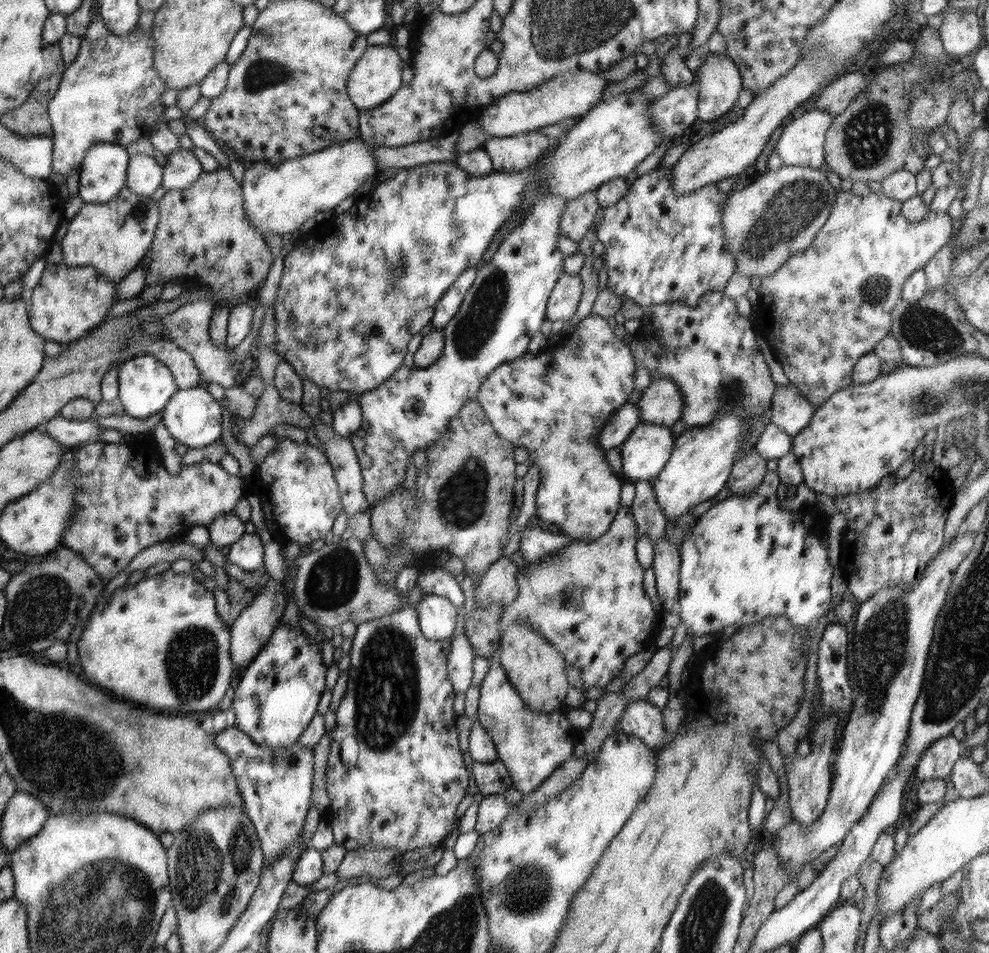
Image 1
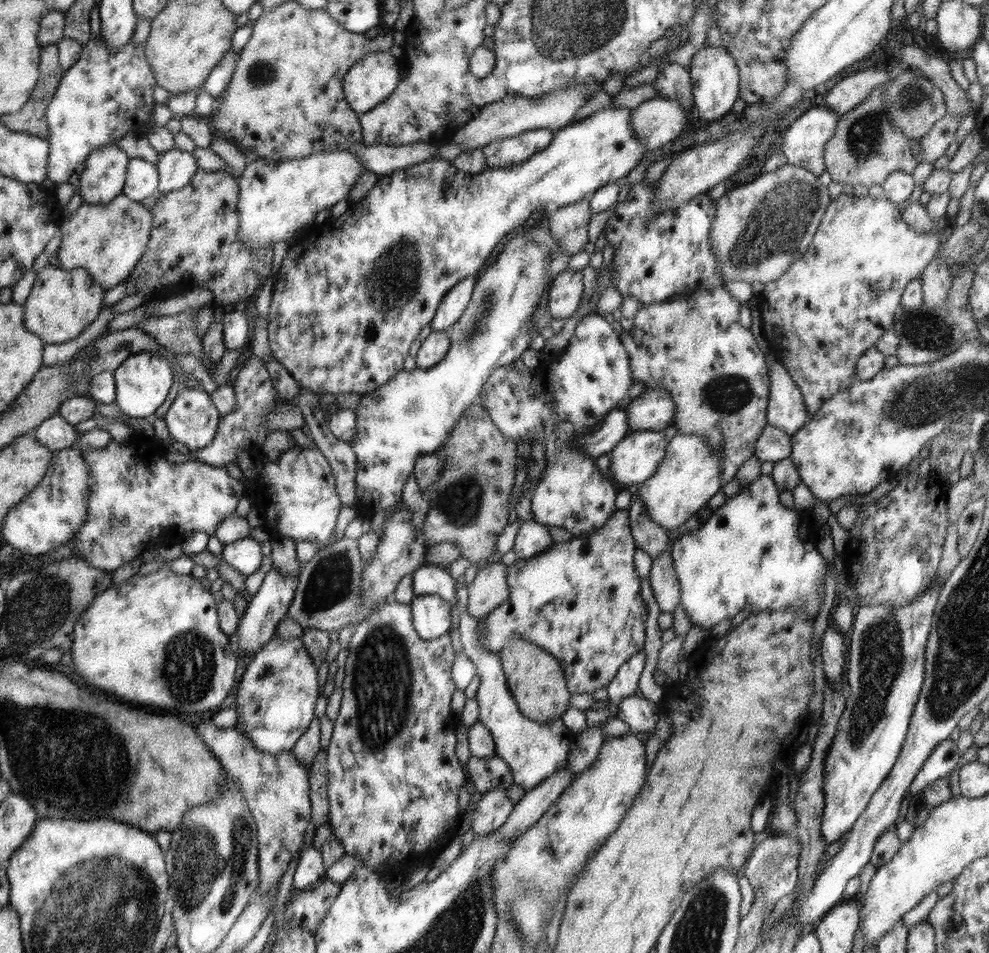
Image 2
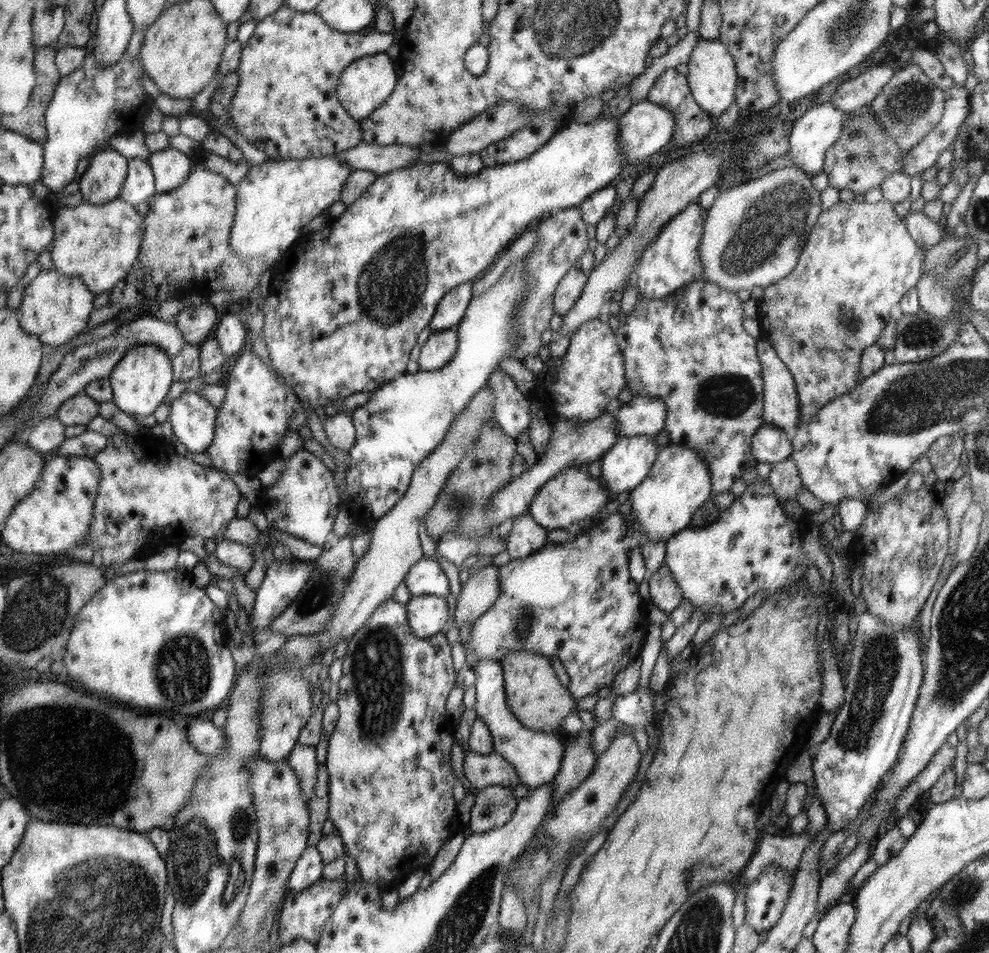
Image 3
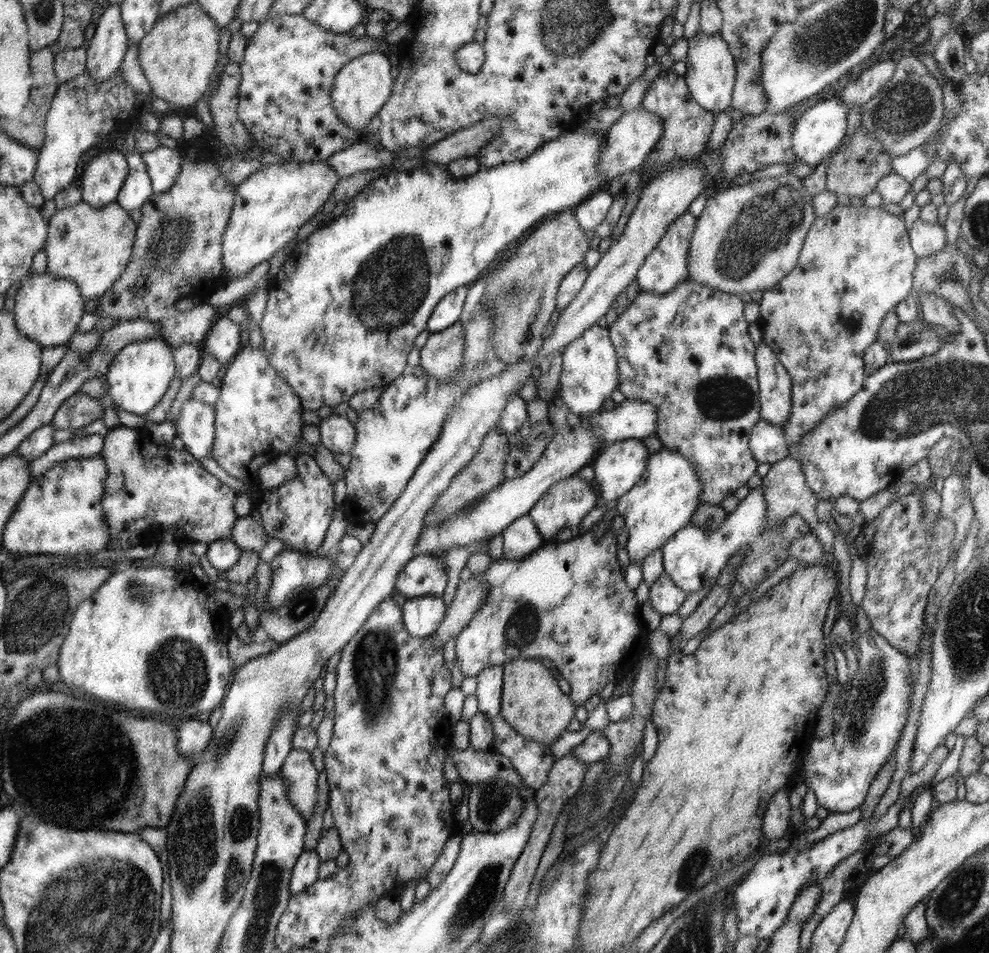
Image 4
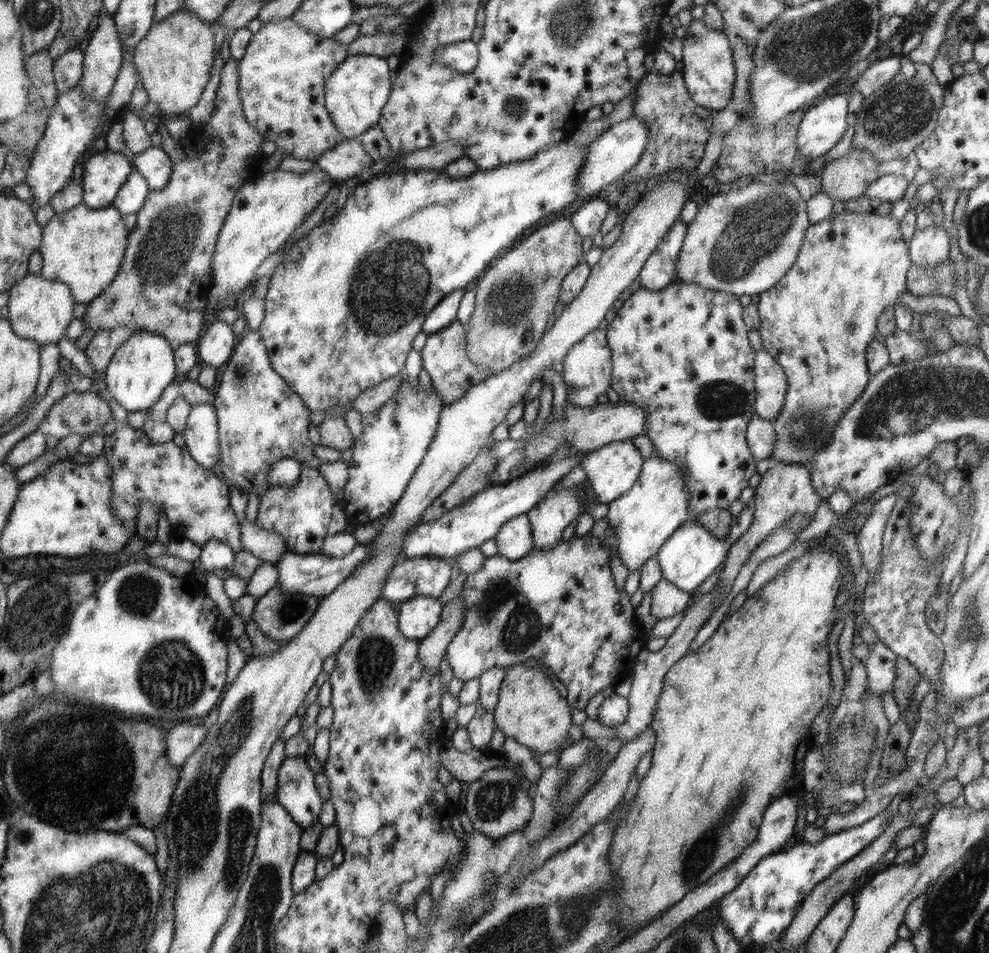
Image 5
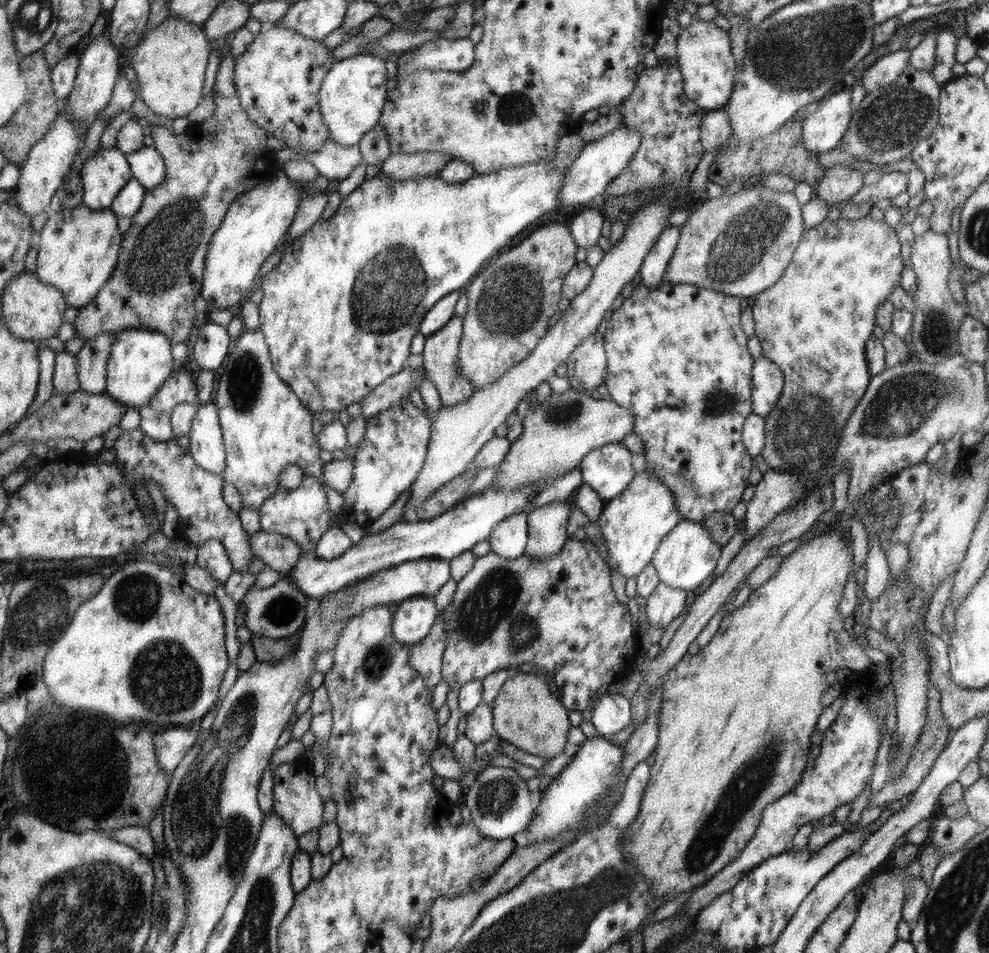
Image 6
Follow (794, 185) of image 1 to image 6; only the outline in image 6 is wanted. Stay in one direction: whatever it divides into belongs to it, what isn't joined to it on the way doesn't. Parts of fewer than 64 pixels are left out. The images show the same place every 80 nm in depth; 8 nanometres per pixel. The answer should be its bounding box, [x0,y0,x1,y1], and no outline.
[663,182,805,298]

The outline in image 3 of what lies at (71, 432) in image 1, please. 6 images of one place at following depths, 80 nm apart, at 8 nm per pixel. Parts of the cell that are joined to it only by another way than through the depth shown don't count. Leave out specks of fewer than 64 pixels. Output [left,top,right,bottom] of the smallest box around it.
[24,416,66,456]

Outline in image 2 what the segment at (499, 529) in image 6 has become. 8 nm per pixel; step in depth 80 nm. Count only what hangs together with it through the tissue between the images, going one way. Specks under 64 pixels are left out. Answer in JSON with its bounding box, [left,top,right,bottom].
[512,519,554,560]

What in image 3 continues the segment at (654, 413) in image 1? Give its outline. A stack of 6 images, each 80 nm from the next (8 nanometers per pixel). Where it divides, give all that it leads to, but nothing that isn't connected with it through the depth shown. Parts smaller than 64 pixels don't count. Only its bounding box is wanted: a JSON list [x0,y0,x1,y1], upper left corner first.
[614,396,665,437]

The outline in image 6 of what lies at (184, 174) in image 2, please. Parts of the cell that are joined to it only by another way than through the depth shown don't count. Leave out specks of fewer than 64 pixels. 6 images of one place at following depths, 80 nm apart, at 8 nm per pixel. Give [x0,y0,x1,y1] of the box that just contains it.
[126,146,166,189]

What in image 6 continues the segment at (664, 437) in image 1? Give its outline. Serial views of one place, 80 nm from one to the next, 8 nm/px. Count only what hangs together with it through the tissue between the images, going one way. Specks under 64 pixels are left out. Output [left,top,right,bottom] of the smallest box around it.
[578,443,635,501]

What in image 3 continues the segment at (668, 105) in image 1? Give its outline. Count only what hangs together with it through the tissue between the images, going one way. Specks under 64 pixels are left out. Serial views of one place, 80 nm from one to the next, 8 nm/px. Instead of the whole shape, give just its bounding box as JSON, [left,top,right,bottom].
[618,100,675,164]

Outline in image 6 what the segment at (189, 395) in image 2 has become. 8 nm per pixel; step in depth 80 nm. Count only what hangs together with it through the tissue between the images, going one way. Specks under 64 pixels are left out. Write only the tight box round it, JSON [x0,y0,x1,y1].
[188,403,227,475]

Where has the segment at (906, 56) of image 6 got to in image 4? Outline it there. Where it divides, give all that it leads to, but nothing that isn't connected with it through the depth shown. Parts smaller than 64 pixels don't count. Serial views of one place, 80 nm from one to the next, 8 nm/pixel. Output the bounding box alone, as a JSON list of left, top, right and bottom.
[838,60,896,108]

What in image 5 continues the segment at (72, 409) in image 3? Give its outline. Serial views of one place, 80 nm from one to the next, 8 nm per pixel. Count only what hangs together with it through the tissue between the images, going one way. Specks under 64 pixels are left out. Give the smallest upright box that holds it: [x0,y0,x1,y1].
[36,390,113,439]

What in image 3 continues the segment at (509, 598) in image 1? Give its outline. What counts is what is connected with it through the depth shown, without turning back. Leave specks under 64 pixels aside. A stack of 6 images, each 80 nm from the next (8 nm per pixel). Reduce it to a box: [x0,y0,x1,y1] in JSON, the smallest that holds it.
[453,565,501,626]

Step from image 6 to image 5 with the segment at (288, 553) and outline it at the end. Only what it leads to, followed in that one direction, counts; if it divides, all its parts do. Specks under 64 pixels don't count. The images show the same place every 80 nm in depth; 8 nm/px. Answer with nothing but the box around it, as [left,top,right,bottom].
[241,517,290,565]

